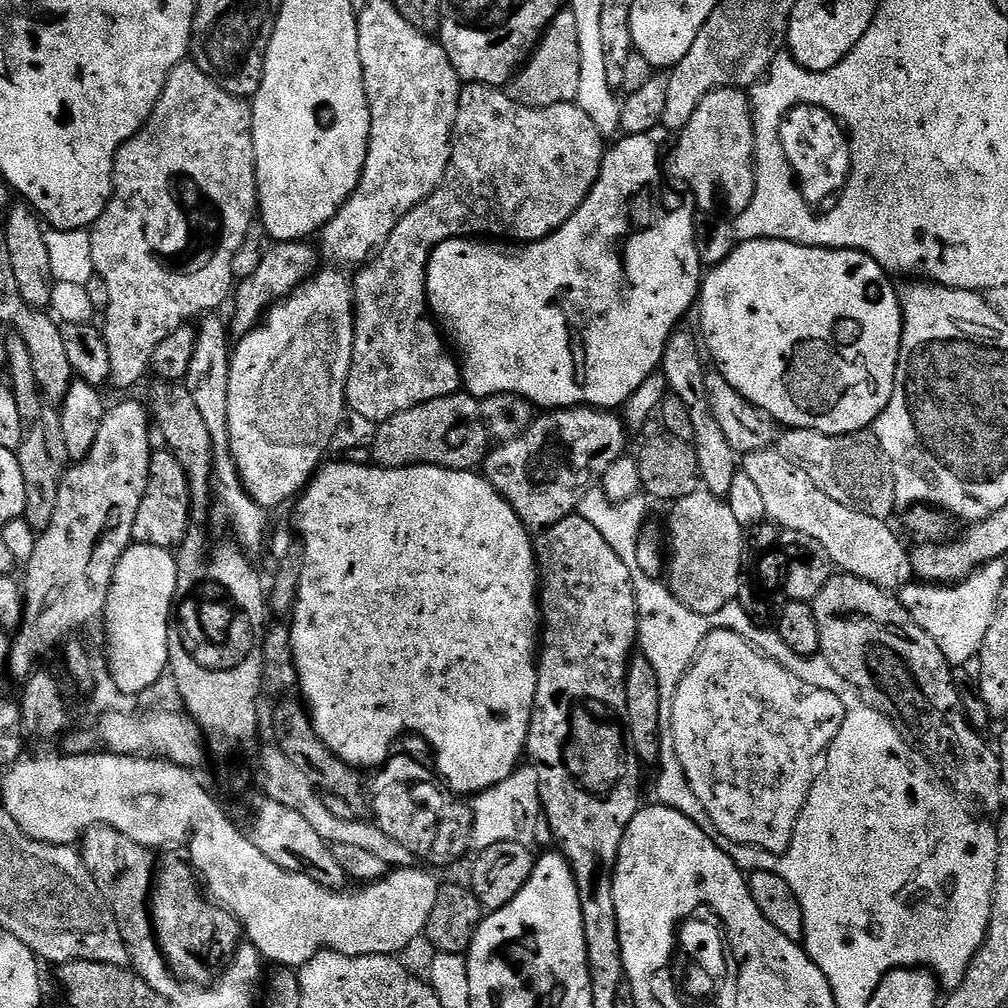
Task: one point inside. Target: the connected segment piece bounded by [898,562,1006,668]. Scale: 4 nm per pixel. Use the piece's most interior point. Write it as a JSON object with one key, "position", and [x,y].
{"position":[957,616]}

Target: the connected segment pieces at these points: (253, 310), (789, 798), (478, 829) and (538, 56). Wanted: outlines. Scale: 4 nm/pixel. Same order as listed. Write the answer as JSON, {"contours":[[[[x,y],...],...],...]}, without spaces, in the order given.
{"contours":[[[[276,242],[265,251],[258,270],[250,278],[239,281],[234,292],[236,309],[232,312],[230,328],[237,337],[244,336],[260,323],[273,304],[279,304],[284,297],[295,292],[305,280],[317,271],[316,252],[308,242]]],[[[718,628],[708,633],[704,645],[696,653],[690,667],[683,673],[680,685],[676,688],[676,697],[672,700],[672,744],[678,754],[682,770],[686,774],[688,784],[694,790],[696,800],[700,803],[703,815],[712,819],[712,824],[725,840],[733,840],[735,844],[745,844],[751,848],[761,848],[767,852],[783,854],[792,845],[793,836],[797,835],[796,824],[801,823],[800,811],[808,803],[808,795],[818,775],[818,761],[831,748],[834,738],[840,733],[844,721],[842,698],[838,694],[830,694],[830,690],[818,690],[806,682],[802,682],[792,672],[786,671],[777,660],[764,655],[759,647],[748,644],[741,636]]],[[[517,767],[516,771],[510,774],[510,778],[487,788],[473,800],[476,800],[470,804],[472,814],[470,844],[473,849],[483,850],[498,842],[518,842],[527,845],[532,842],[528,840],[535,838],[536,823],[541,823],[542,820],[540,779],[535,768]]],[[[565,10],[549,22],[532,55],[512,77],[506,88],[508,97],[527,108],[571,104],[578,94],[581,63],[578,25],[574,14],[570,10]]]]}

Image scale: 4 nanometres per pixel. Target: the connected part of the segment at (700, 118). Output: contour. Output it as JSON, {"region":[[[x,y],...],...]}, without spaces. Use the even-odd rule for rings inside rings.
{"region":[[[719,88],[706,94],[677,140],[680,141],[676,144],[676,172],[688,183],[695,207],[720,218],[742,215],[746,206],[750,206],[750,198],[754,198],[756,185],[756,147],[749,93],[742,88]]]}

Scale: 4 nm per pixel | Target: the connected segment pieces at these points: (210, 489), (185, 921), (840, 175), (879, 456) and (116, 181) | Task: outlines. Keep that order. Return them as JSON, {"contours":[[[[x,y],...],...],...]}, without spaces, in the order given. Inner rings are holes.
{"contours":[[[[156,382],[156,385],[148,392],[147,407],[150,409],[151,419],[160,427],[160,436],[165,440],[167,451],[182,466],[185,478],[188,480],[188,499],[190,504],[190,516],[193,521],[204,520],[208,516],[208,507],[214,504],[214,473],[212,471],[212,454],[214,445],[210,438],[210,430],[206,426],[206,418],[198,411],[198,405],[194,398],[190,398],[187,388],[180,382]]],[[[168,856],[161,864],[159,861],[155,865],[150,889],[152,930],[156,933],[156,945],[160,947],[160,953],[168,961],[168,966],[172,969],[173,976],[183,978],[188,982],[208,982],[217,975],[221,965],[234,955],[237,948],[240,947],[242,929],[239,920],[231,912],[221,910],[211,899],[208,901],[200,893],[200,888],[196,885],[197,873],[194,871],[193,865],[185,857],[184,860],[180,856]]],[[[800,105],[780,122],[780,145],[791,165],[800,192],[809,205],[835,197],[848,181],[852,167],[851,141],[836,117],[816,105]]],[[[789,428],[779,433],[778,450],[782,458],[786,458],[786,462],[798,466],[798,470],[806,470],[806,474],[810,474],[810,482],[814,482],[814,486],[818,486],[822,494],[834,498],[834,502],[842,502],[842,506],[850,510],[858,510],[867,516],[887,521],[892,508],[897,507],[898,481],[892,474],[892,466],[888,463],[888,457],[885,456],[875,431],[827,436],[818,430]]],[[[191,62],[180,64],[168,75],[164,93],[160,96],[160,101],[156,104],[151,118],[144,123],[143,128],[135,136],[131,136],[117,150],[114,170],[112,171],[112,191],[113,194],[108,199],[104,213],[96,219],[96,223],[90,229],[92,267],[95,275],[104,283],[108,291],[108,307],[102,312],[102,316],[104,316],[102,333],[110,360],[110,384],[116,388],[132,388],[144,375],[149,375],[152,354],[158,346],[158,342],[162,342],[162,338],[174,334],[174,330],[185,327],[189,322],[192,322],[192,319],[195,321],[205,314],[215,313],[216,307],[227,296],[229,299],[230,293],[233,291],[232,259],[234,254],[238,254],[242,242],[248,237],[249,228],[253,227],[258,216],[251,107],[241,97],[226,94],[226,90],[222,90],[209,76],[202,74],[202,70],[197,64]]]]}

